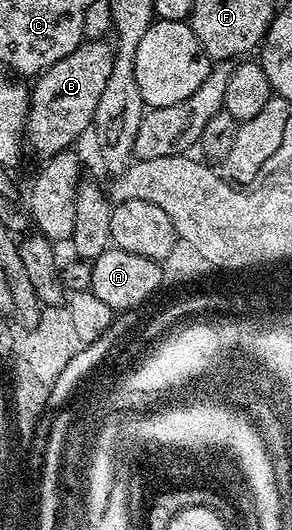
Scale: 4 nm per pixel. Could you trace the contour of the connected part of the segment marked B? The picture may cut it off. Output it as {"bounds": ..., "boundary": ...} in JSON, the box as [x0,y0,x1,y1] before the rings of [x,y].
{"bounds":[26,39,115,159],"boundary":[[[91,39],[81,42],[81,45],[72,52],[70,55],[66,55],[66,59],[58,59],[58,63],[54,63],[49,69],[44,70],[43,73],[39,74],[35,78],[34,84],[30,91],[30,116],[28,118],[28,123],[26,126],[26,141],[32,144],[32,149],[37,153],[38,156],[43,157],[43,159],[52,158],[54,155],[65,152],[69,147],[72,147],[72,144],[83,135],[84,132],[91,130],[93,128],[92,116],[94,111],[98,107],[98,99],[102,99],[102,91],[106,91],[106,83],[110,80],[110,73],[114,67],[115,56],[113,46],[108,42],[104,41],[91,41]]]}

